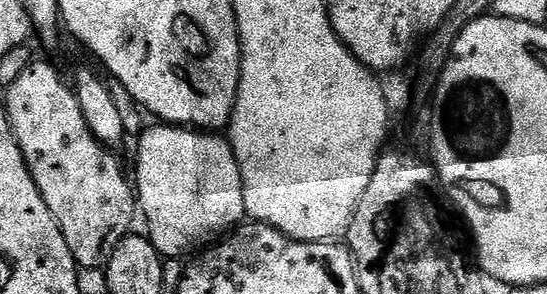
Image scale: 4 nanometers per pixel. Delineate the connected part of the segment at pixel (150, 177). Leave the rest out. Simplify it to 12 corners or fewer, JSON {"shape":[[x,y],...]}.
{"shape":[[162,122],[139,140],[146,235],[190,257],[245,220],[222,135]]}

